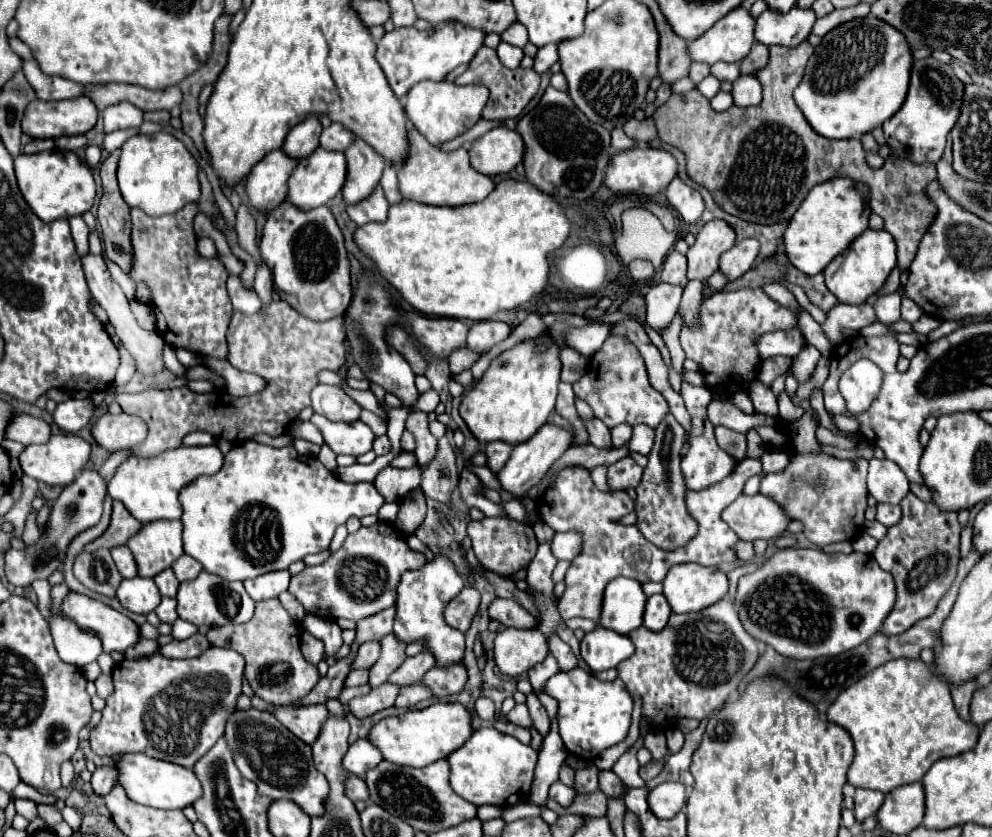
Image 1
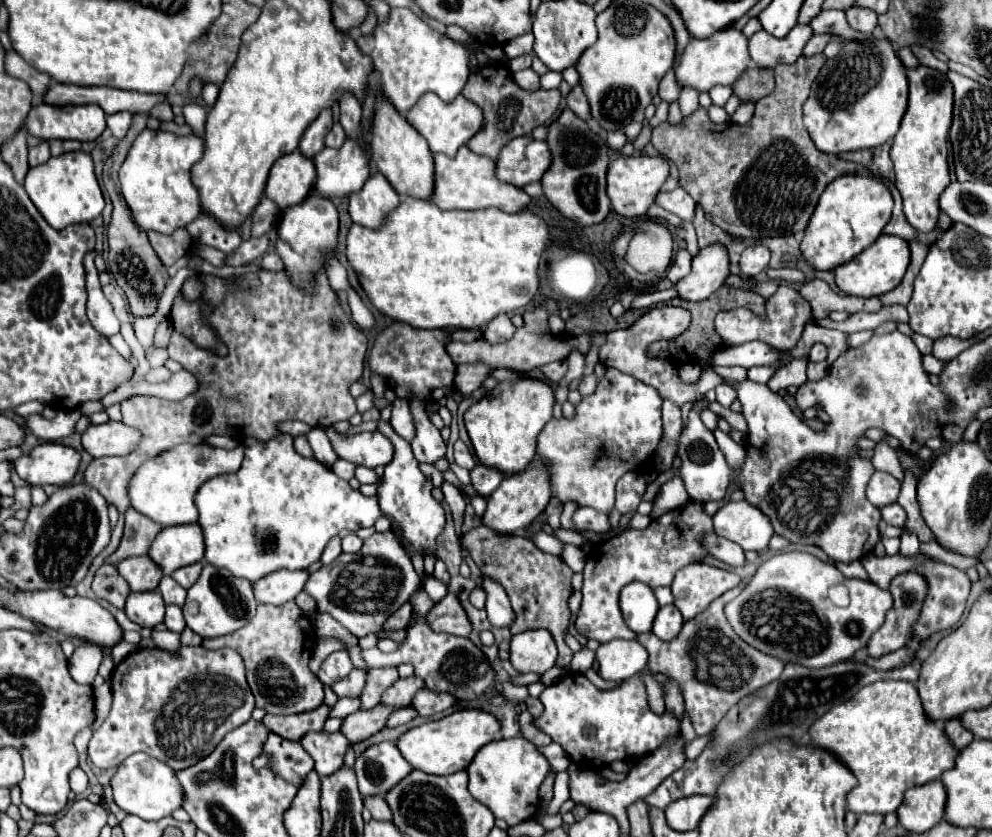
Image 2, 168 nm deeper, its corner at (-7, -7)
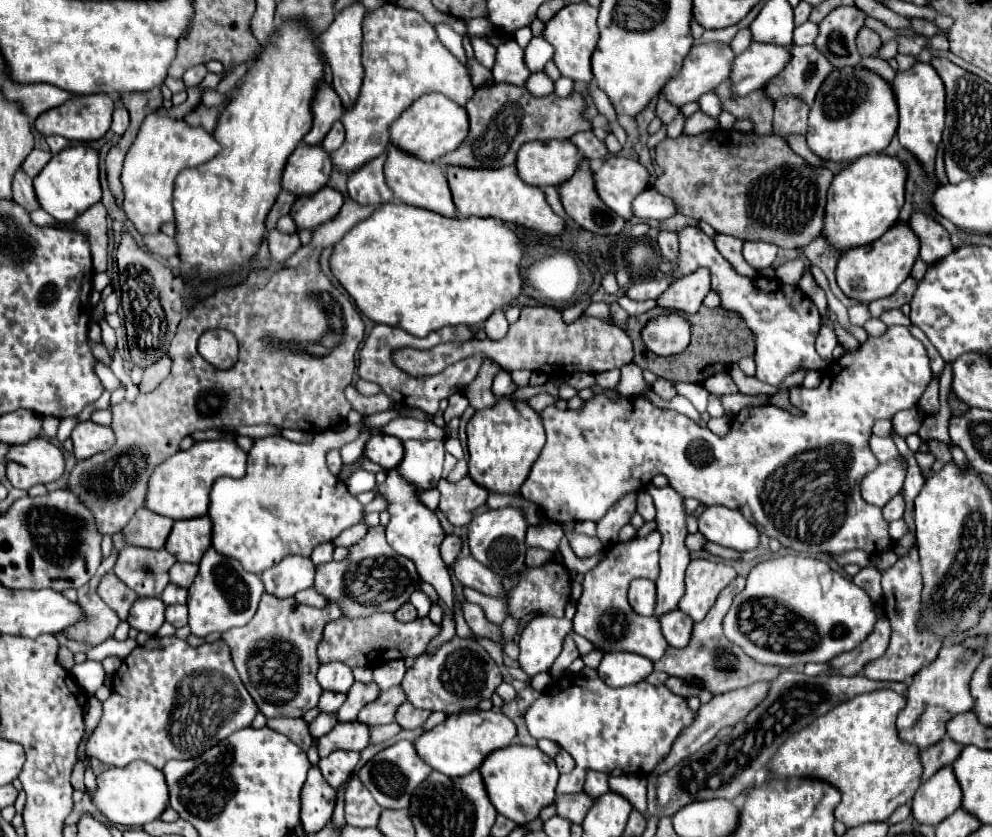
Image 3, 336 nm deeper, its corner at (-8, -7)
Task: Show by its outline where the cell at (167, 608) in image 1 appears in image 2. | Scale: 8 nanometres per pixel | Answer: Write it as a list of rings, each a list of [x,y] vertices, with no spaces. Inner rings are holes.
[[[167,605],[167,613],[165,613],[165,625],[169,631],[181,633],[185,629],[185,619],[181,613],[181,607],[177,605]]]

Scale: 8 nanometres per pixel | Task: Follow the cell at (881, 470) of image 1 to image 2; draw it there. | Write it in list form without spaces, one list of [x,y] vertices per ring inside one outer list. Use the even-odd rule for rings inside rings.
[[[875,471],[869,485],[867,485],[867,499],[875,505],[875,507],[885,507],[889,503],[895,503],[901,491],[901,483],[885,473],[885,471]]]

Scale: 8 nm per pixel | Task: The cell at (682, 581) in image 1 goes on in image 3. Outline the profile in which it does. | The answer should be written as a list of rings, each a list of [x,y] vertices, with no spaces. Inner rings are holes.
[[[692,559],[686,569],[686,593],[678,607],[692,617],[702,621],[708,609],[714,605],[718,593],[736,577],[732,565],[714,563],[708,559]]]

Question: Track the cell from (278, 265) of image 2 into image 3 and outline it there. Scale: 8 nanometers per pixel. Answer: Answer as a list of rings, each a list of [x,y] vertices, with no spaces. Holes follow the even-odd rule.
[[[276,229],[268,231],[266,233],[266,241],[268,241],[268,247],[270,247],[270,255],[276,263],[286,263],[288,257],[300,247],[300,239],[298,239],[298,233],[290,233],[290,235],[284,235]]]

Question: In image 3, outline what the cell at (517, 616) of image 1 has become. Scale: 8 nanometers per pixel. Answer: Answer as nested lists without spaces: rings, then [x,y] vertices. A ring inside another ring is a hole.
[[[474,557],[458,559],[454,573],[464,587],[472,587],[472,589],[476,589],[484,595],[490,595],[490,597],[504,595],[502,577],[498,573],[494,573],[492,569],[488,569],[486,565],[482,565],[480,561],[476,561]]]

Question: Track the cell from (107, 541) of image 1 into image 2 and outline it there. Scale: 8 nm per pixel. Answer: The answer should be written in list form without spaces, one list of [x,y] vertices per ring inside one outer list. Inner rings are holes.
[[[133,507],[127,509],[125,513],[125,533],[121,539],[119,549],[107,559],[107,563],[117,565],[119,561],[133,557],[133,555],[147,555],[151,541],[159,535],[159,531],[163,529],[163,525],[151,521],[149,517],[141,515],[139,511],[135,511]]]

